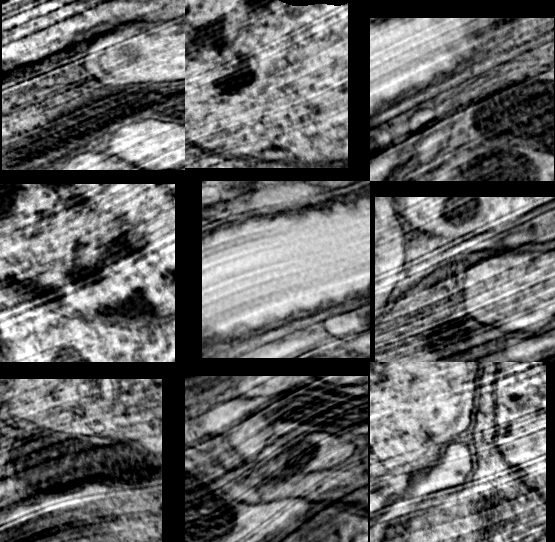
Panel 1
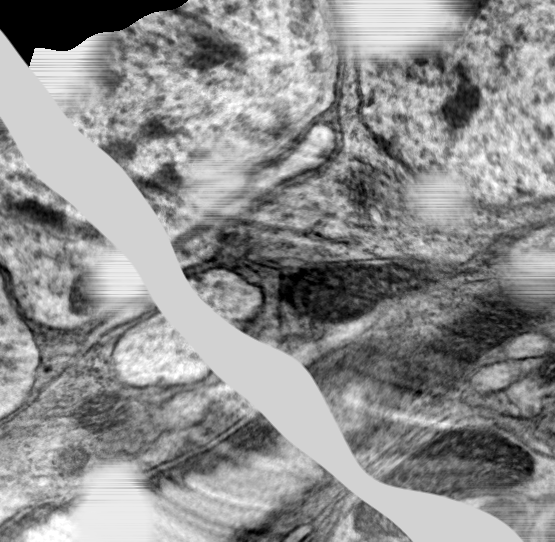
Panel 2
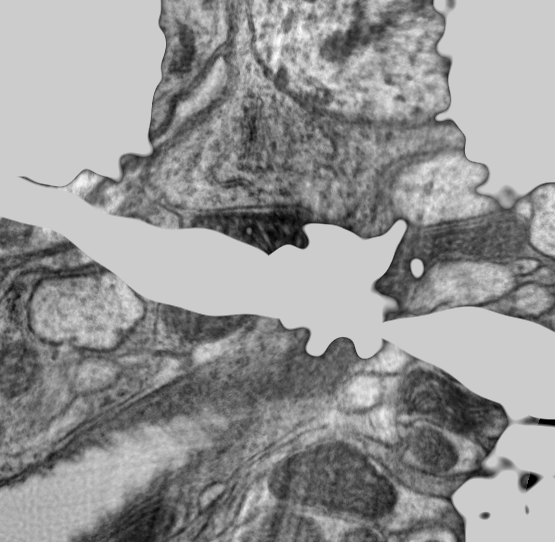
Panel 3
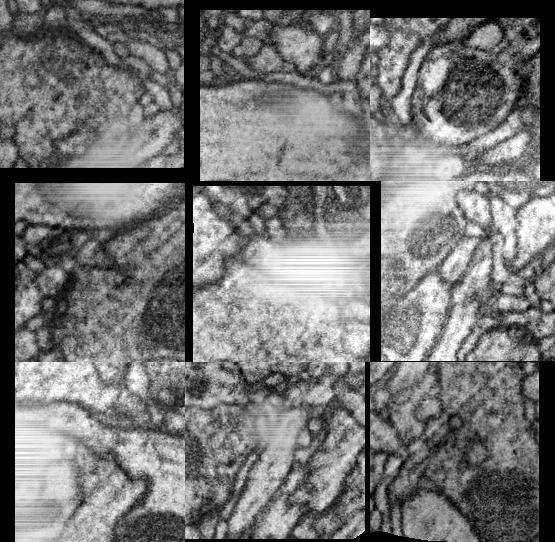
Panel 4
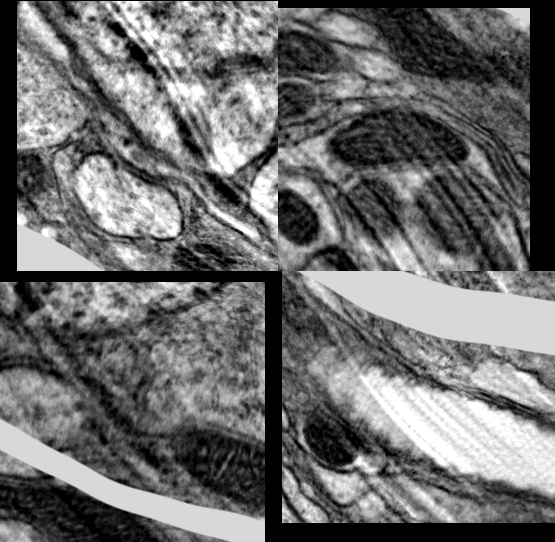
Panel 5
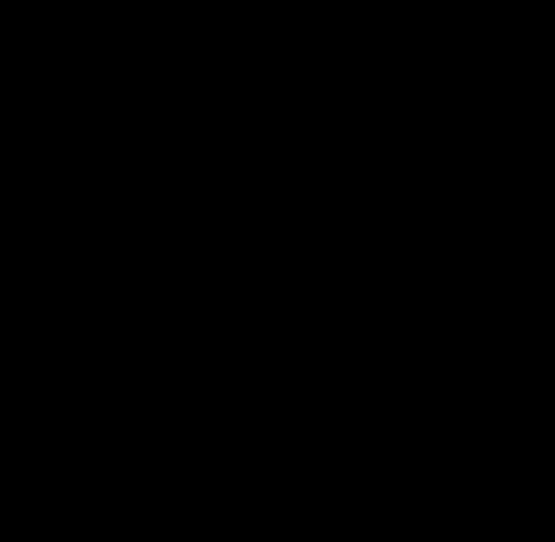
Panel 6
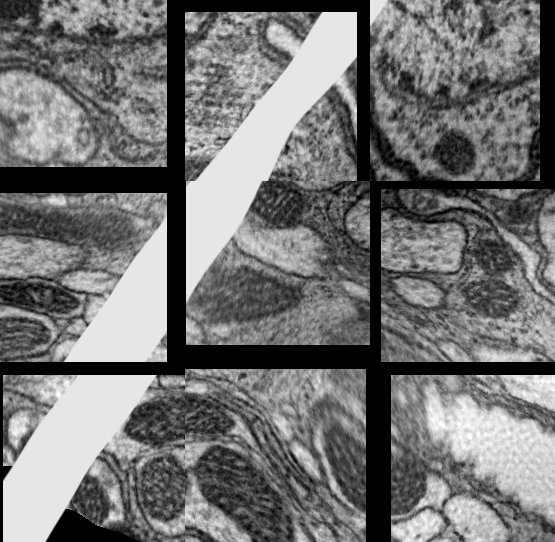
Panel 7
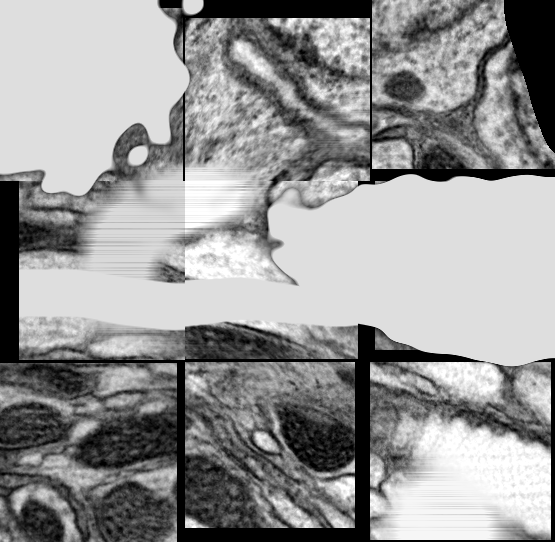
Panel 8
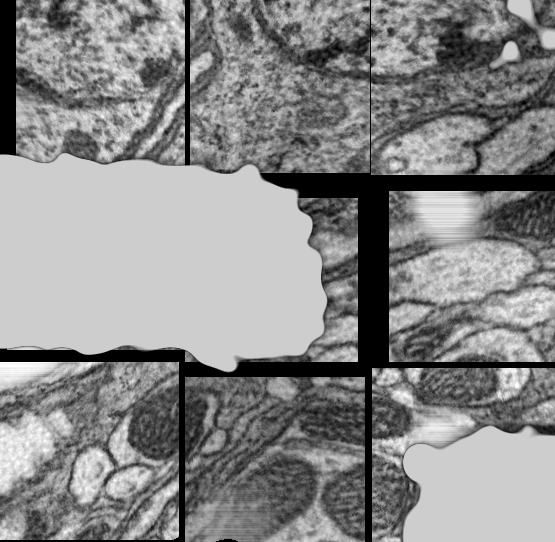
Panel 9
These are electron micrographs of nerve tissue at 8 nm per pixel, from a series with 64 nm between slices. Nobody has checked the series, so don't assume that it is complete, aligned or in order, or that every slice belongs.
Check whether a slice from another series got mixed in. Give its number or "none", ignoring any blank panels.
4

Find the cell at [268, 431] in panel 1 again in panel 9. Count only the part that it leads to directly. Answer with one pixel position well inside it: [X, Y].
[389, 377]

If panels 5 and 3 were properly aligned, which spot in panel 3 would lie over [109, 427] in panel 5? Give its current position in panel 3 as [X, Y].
[369, 208]

